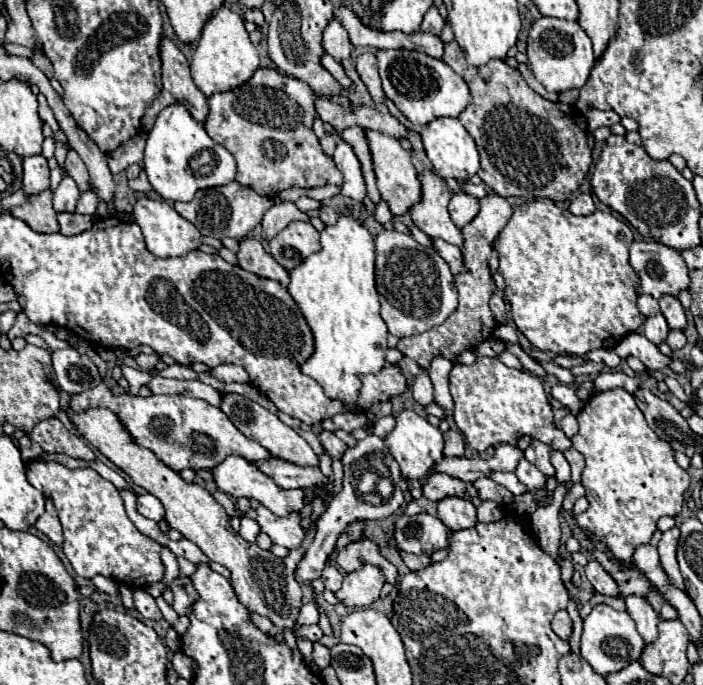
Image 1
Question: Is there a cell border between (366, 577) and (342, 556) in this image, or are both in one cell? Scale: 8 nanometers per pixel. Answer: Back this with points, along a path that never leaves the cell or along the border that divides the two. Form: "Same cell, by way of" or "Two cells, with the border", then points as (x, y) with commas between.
Two cells, with the border (347, 574), (359, 571), (366, 563), (369, 563), (380, 569), (382, 575), (386, 578), (386, 582)

